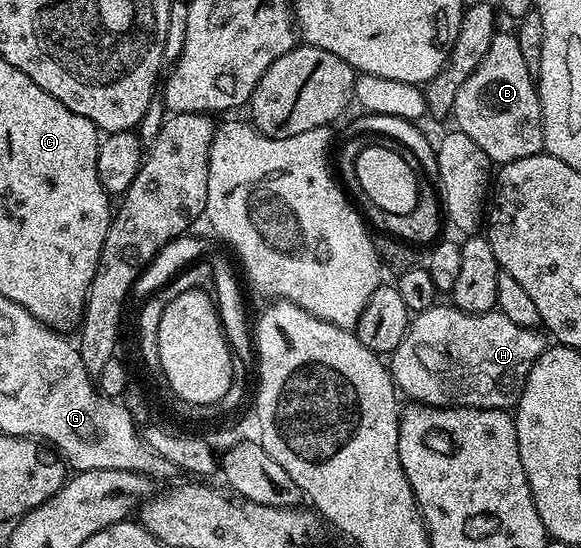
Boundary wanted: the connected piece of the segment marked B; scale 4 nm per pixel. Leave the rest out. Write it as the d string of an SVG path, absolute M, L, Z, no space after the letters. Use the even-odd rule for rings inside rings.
M495 31L488 54L460 86L452 113L457 131L468 134L495 165L501 166L543 151L542 107L535 77L530 76L513 31Z

